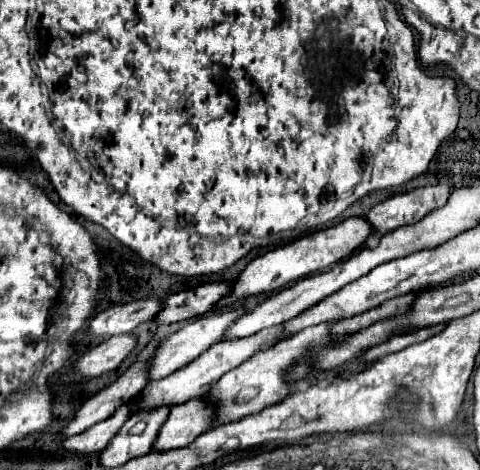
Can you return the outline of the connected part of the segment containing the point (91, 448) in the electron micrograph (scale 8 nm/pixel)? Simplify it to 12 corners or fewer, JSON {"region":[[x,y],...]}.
{"region":[[127,404],[109,420],[67,438],[61,450],[101,452],[129,418]]}

